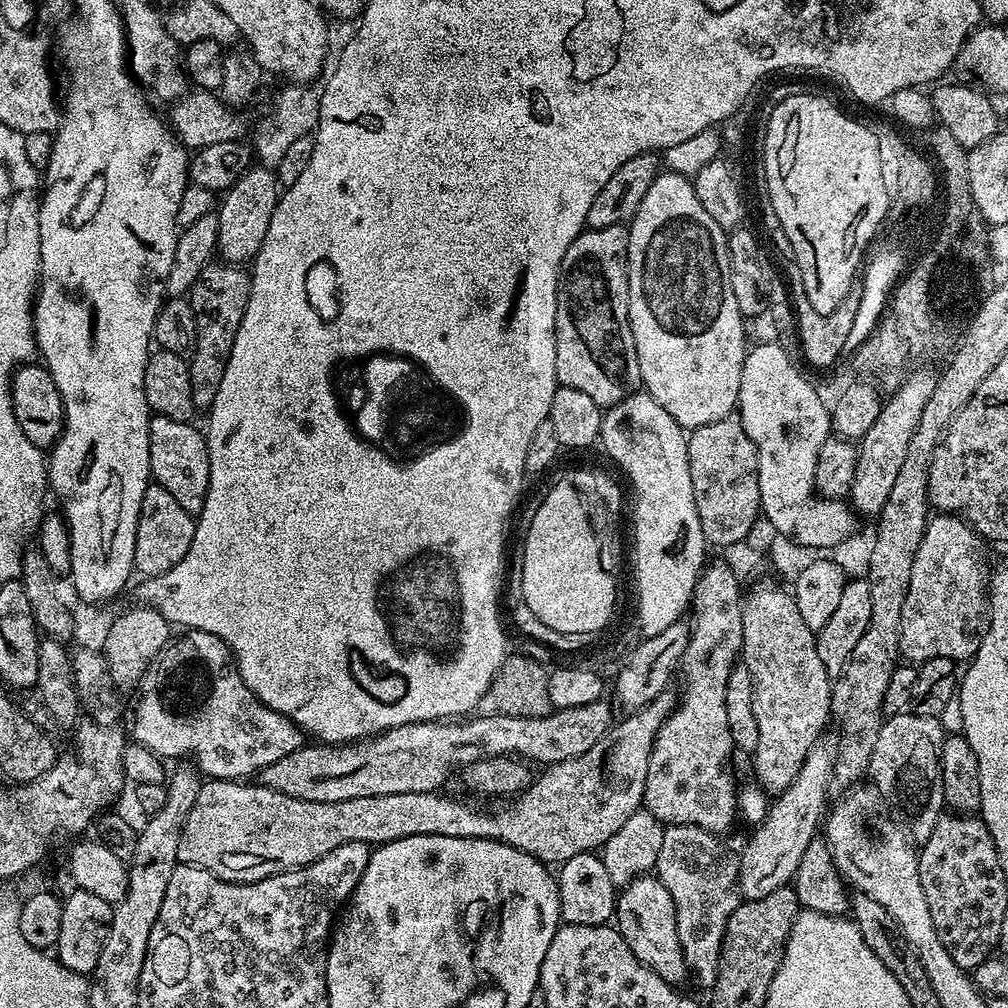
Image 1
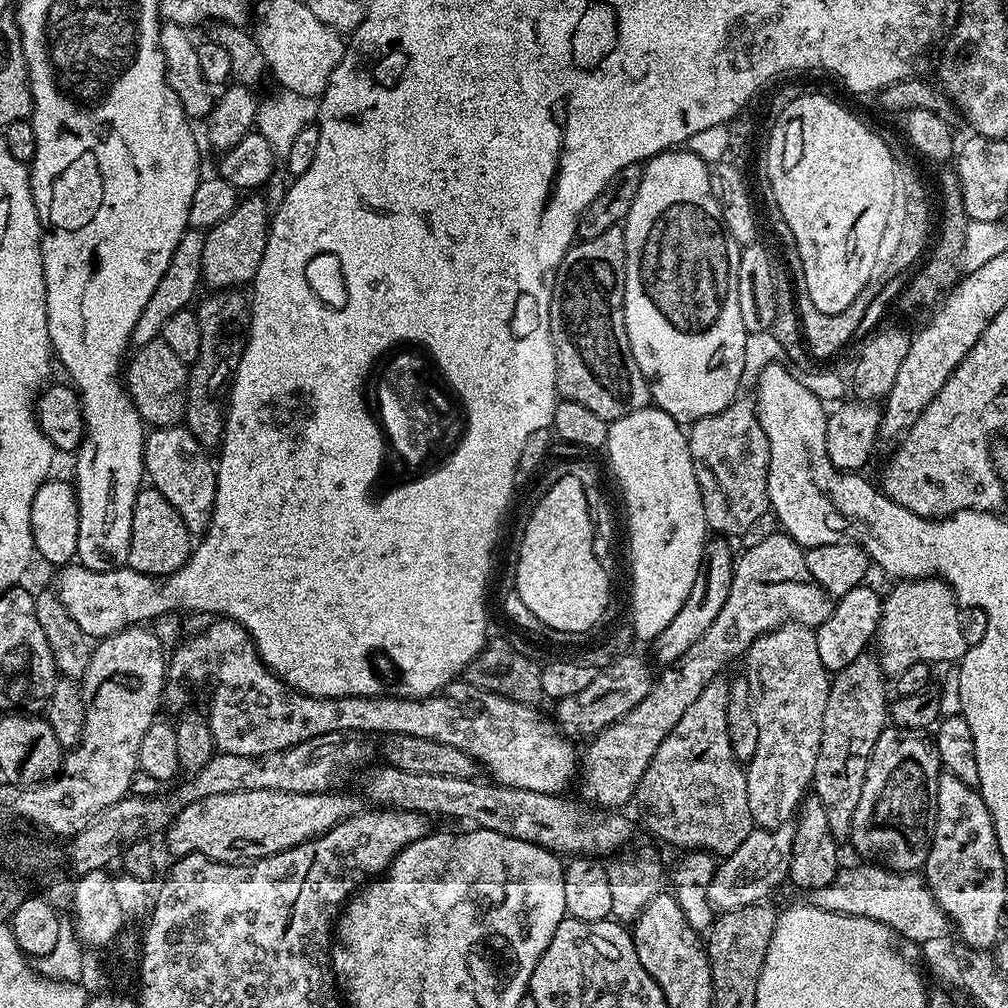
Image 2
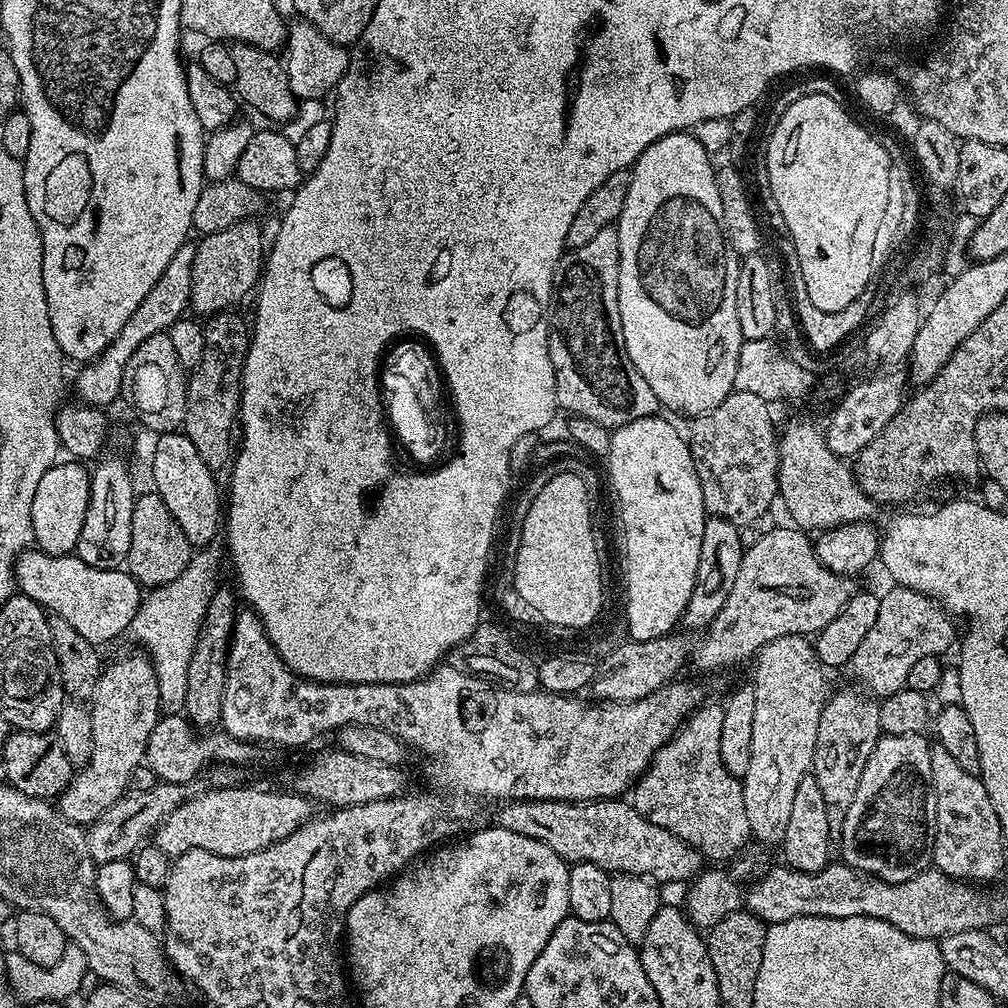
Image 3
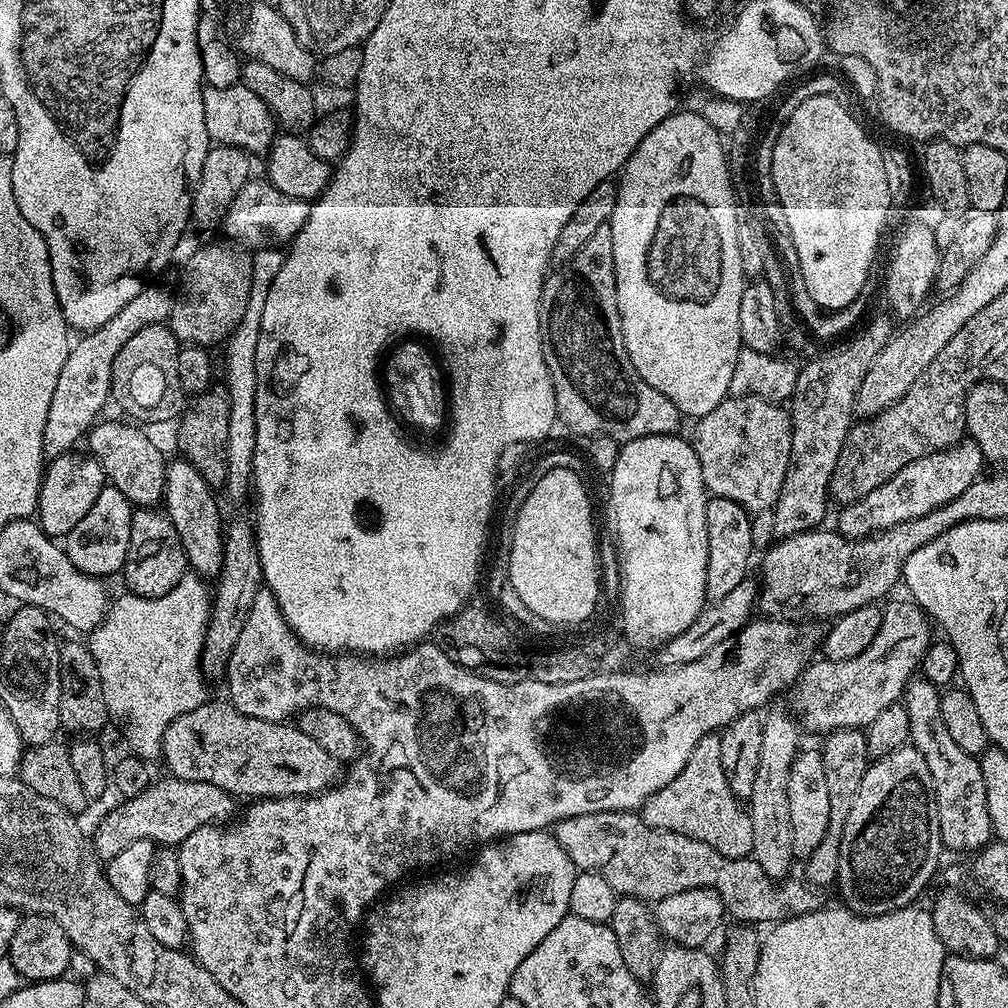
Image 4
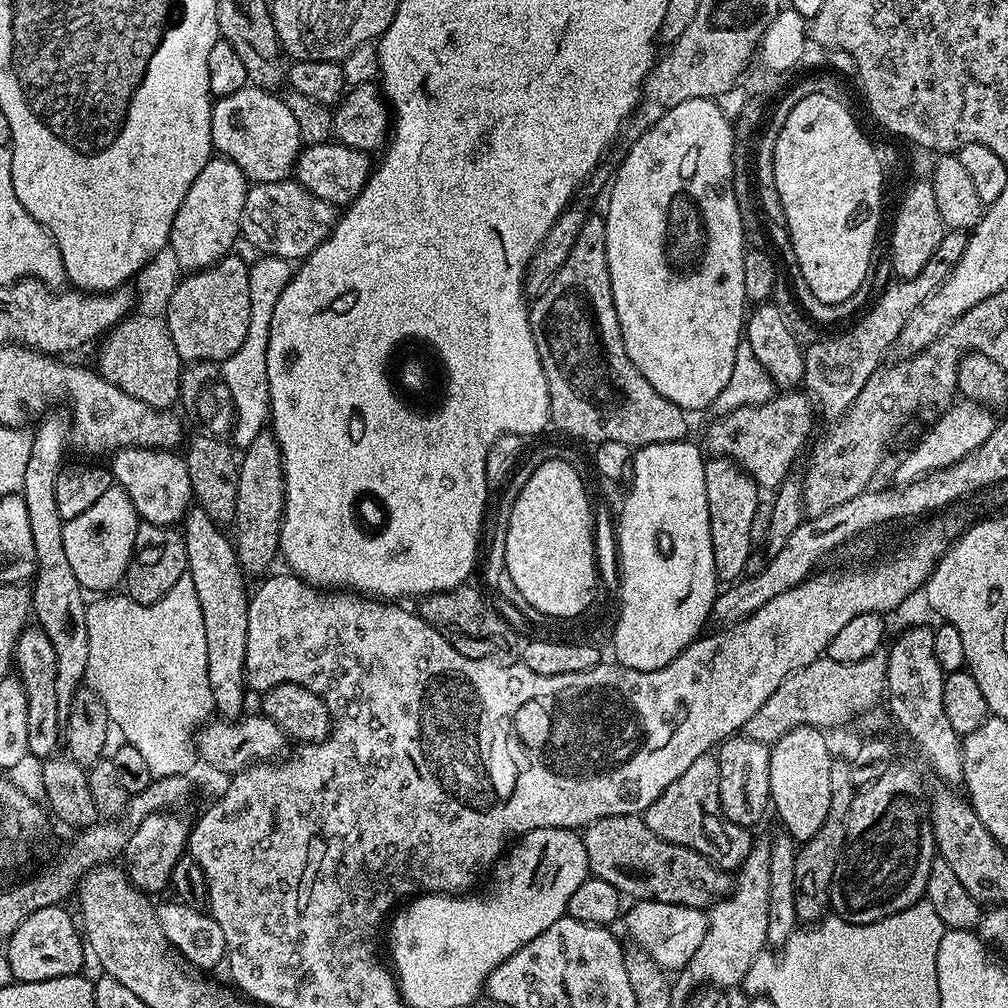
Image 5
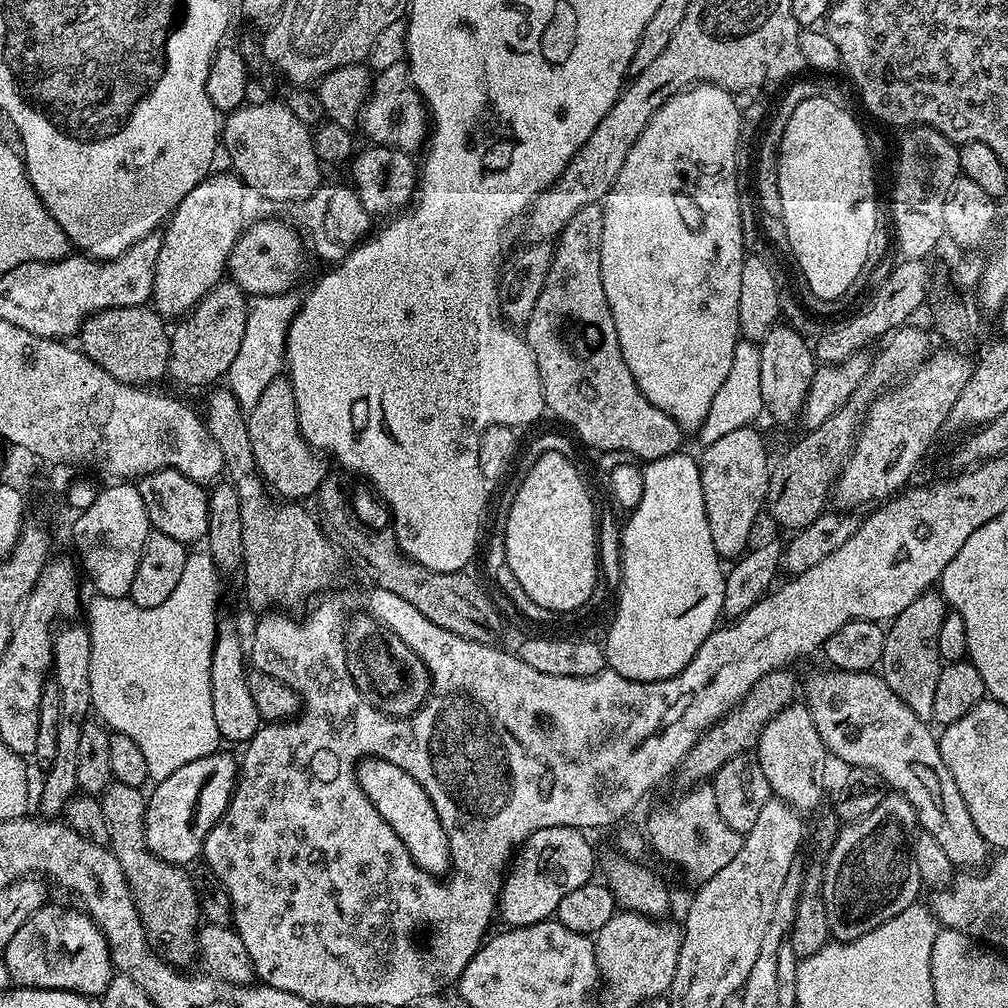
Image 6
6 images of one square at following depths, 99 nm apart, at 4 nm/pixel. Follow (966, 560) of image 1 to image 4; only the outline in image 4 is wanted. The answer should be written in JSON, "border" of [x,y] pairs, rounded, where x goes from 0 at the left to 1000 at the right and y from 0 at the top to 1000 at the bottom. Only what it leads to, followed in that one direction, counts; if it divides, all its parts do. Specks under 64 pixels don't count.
{"border":[[[896,594],[876,604],[877,616],[867,637],[863,637],[863,641],[859,641],[859,645],[855,645],[851,653],[839,653],[839,657],[813,653],[798,664],[788,686],[790,686],[790,702],[798,709],[799,723],[802,721],[804,725],[813,726],[813,728],[830,726],[832,722],[857,724],[867,716],[867,712],[870,712],[875,704],[879,704],[881,700],[890,697],[896,691],[897,682],[912,664],[913,655],[919,649],[919,645],[927,638],[927,630],[925,631],[927,623],[920,607],[916,607],[904,594]]]}

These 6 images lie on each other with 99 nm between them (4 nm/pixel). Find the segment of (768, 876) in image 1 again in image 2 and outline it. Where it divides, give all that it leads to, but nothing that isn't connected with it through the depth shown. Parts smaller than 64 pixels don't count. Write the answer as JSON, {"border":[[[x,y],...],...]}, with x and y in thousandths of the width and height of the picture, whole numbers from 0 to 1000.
{"border":[[[786,817],[771,821],[750,821],[722,849],[710,858],[710,866],[702,880],[702,893],[711,906],[732,903],[736,899],[753,897],[763,892],[762,888],[782,873],[784,843],[786,842]]]}

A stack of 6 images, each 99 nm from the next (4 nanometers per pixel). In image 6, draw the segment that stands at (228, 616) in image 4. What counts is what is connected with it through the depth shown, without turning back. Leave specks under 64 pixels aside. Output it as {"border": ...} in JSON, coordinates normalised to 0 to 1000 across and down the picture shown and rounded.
{"border":[[[275,375],[268,379],[257,394],[256,399],[253,399],[250,405],[245,406],[244,420],[248,431],[248,443],[252,446],[252,458],[256,462],[258,473],[261,474],[263,481],[275,493],[286,498],[301,497],[303,495],[301,492],[309,493],[316,484],[317,479],[323,475],[323,465],[321,466],[321,460],[317,457],[320,455],[315,451],[313,445],[309,444],[302,438],[302,432],[298,430],[294,414],[294,400],[290,394],[290,380],[285,375]]]}

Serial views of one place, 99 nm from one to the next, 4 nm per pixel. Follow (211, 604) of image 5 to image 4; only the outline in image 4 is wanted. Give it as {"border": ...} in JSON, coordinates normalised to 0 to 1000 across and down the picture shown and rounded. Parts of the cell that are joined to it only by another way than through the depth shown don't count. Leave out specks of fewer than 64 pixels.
{"border":[[[174,455],[166,457],[162,507],[167,509],[169,518],[173,518],[173,526],[177,526],[177,534],[181,534],[181,546],[185,546],[188,564],[199,573],[217,572],[222,553],[224,521],[217,514],[214,488],[211,481],[206,480],[204,474],[196,470],[196,466],[192,466],[188,456]]]}

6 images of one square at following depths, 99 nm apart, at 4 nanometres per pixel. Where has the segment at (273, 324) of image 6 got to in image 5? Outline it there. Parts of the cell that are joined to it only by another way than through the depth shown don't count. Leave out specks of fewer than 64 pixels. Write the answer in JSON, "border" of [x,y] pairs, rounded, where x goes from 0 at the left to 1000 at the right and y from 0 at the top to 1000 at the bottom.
{"border":[[[258,254],[247,263],[248,272],[248,320],[244,329],[244,336],[240,343],[228,353],[219,358],[221,378],[228,386],[229,397],[232,399],[234,416],[231,420],[230,438],[237,445],[246,444],[256,431],[263,428],[269,416],[267,403],[267,375],[264,366],[264,345],[267,343],[268,318],[271,315],[275,296],[280,288],[293,274],[291,259],[277,257],[274,254]]]}

